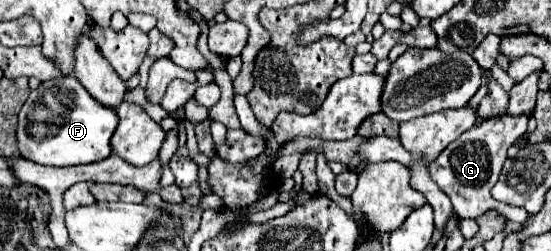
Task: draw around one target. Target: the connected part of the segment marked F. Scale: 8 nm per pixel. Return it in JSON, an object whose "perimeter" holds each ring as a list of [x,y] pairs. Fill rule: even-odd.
{"perimeter":[[[75,77],[51,79],[41,83],[39,89],[31,91],[29,99],[25,101],[19,113],[17,147],[23,159],[39,165],[69,167],[95,163],[109,157],[109,139],[115,127],[117,113],[103,109],[103,105],[97,105],[97,101],[93,101],[93,97],[85,93],[85,87]],[[31,105],[45,105],[41,107],[41,121],[31,121]]]}

